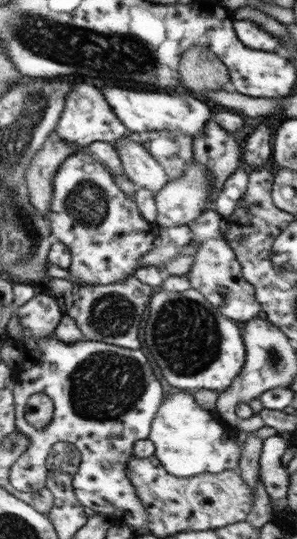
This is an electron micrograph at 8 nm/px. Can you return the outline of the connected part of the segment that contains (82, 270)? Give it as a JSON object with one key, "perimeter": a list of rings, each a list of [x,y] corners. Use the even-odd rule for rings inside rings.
{"perimeter":[[[75,152],[58,167],[56,178],[53,180],[53,202],[50,203],[50,214],[47,216],[50,234],[63,242],[70,251],[69,266],[72,281],[80,285],[110,285],[124,281],[130,274],[135,274],[141,266],[141,259],[149,254],[152,240],[156,232],[152,230],[152,223],[138,212],[137,201],[126,196],[114,182],[110,170],[98,161],[92,154]],[[106,244],[112,244],[116,252],[100,252],[98,248],[106,250]]]}

